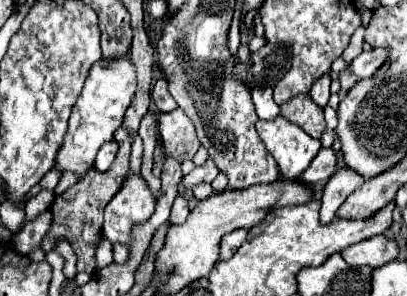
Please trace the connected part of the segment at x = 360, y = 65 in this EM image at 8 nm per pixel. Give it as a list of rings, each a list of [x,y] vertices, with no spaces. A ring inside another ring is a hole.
[[[383,48],[365,50],[351,64],[347,64],[347,70],[357,78],[369,78],[381,68],[385,58],[387,58],[387,50],[383,50]]]

